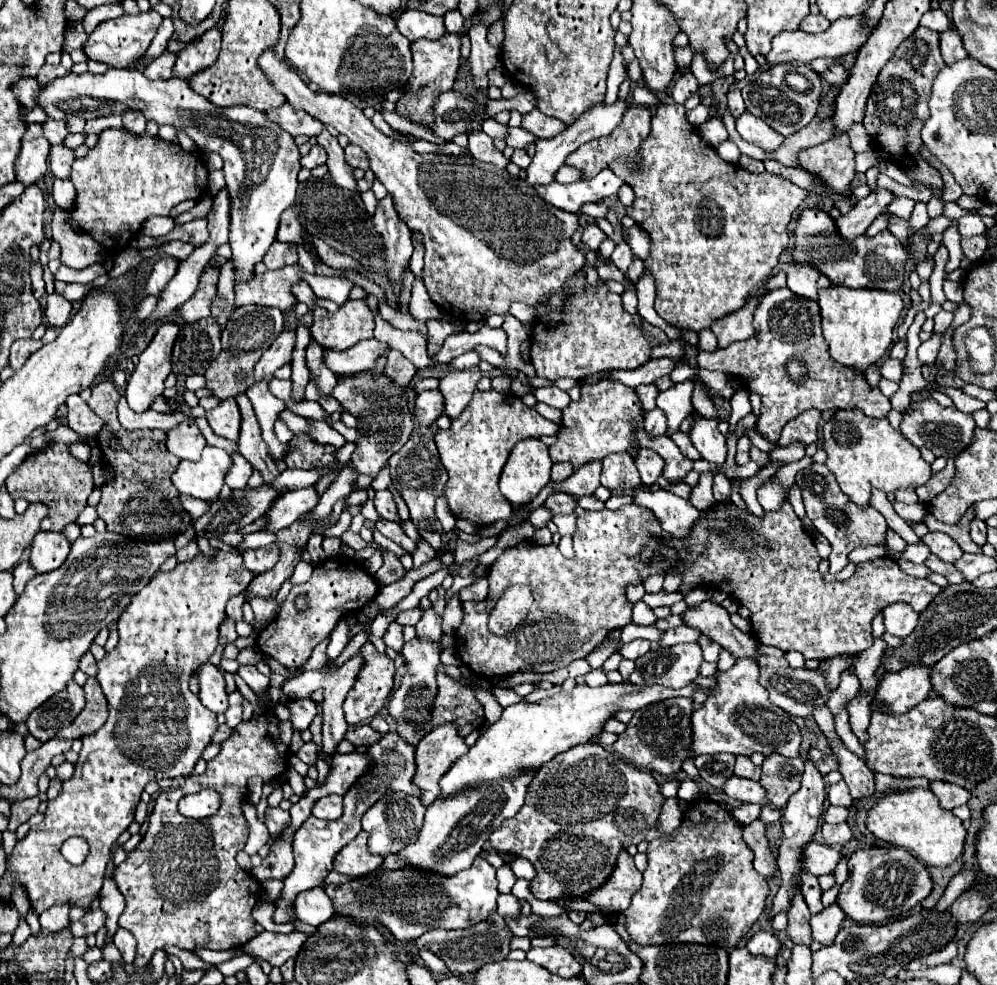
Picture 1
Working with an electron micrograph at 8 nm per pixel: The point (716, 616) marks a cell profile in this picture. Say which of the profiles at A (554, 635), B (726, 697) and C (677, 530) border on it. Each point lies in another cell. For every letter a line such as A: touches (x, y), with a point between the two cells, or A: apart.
A: touches (754, 636)
B: touches (746, 658)
C: apart

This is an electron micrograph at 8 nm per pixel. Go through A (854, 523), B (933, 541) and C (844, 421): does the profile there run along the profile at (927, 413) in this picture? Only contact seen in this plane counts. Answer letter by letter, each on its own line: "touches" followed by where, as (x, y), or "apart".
A: apart
B: apart
C: touches (907, 438)

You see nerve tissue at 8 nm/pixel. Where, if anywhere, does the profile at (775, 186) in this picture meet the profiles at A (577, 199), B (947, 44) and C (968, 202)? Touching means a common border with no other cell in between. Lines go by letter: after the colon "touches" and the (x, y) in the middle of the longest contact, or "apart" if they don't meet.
A: touches (616, 175)
B: apart
C: apart

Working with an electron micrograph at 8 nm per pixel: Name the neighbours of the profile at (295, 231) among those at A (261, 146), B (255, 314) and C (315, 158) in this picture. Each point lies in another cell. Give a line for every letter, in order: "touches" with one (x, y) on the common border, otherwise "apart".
A: touches (279, 221)
B: apart
C: apart

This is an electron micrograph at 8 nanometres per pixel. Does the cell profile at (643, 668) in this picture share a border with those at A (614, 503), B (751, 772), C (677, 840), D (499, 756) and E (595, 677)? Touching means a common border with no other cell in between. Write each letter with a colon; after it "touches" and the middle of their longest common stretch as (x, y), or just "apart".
A: apart
B: apart
C: apart
D: touches (658, 685)
E: apart

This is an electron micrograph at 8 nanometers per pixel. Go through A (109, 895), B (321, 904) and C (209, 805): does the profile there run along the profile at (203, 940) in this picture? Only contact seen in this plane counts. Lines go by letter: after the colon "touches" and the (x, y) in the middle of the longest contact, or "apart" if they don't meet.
A: touches (123, 896)
B: apart
C: touches (198, 792)

